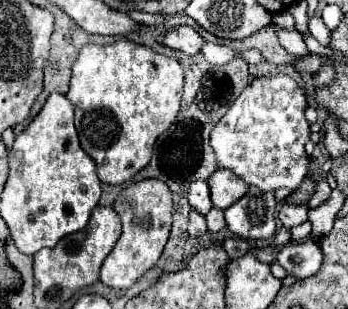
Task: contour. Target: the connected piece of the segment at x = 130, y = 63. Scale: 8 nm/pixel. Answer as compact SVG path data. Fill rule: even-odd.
M130 41L80 49L66 97L76 111L80 145L96 161L102 183L122 185L150 163L156 139L180 111L182 91L184 71L180 63L154 49Z

